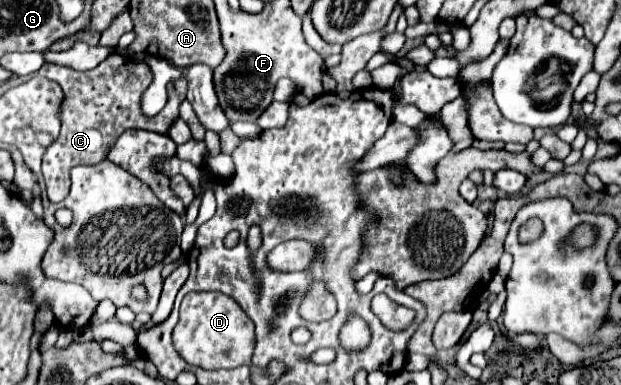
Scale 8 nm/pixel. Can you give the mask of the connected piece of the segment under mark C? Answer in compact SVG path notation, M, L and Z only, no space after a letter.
M110 53L102 65L90 71L74 71L60 65L42 65L38 75L56 81L64 91L62 101L62 129L58 139L46 147L42 157L42 175L46 181L48 199L58 203L66 197L70 189L70 169L76 165L96 165L106 159L108 151L116 139L128 129L146 129L156 133L168 133L168 127L178 119L178 105L186 99L186 79L180 77L168 83L168 103L154 115L146 117L140 109L140 97L144 89L152 83L152 73L148 65L132 61L128 55Z

